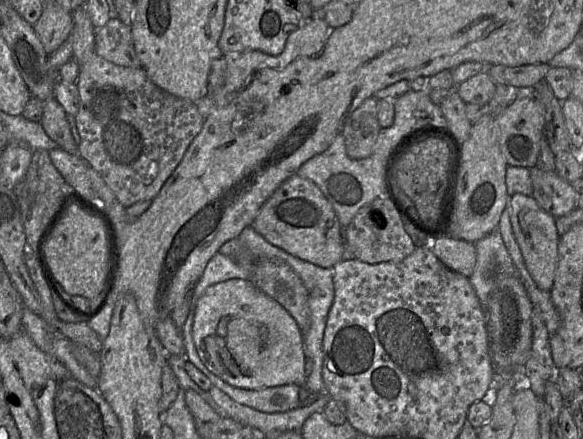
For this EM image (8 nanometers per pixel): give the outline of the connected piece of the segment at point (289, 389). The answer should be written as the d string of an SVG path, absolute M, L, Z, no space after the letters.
M211 371L205 375L209 378L213 386L219 388L236 402L261 412L287 412L300 405L300 386L297 384L261 389L245 389L228 384Z

